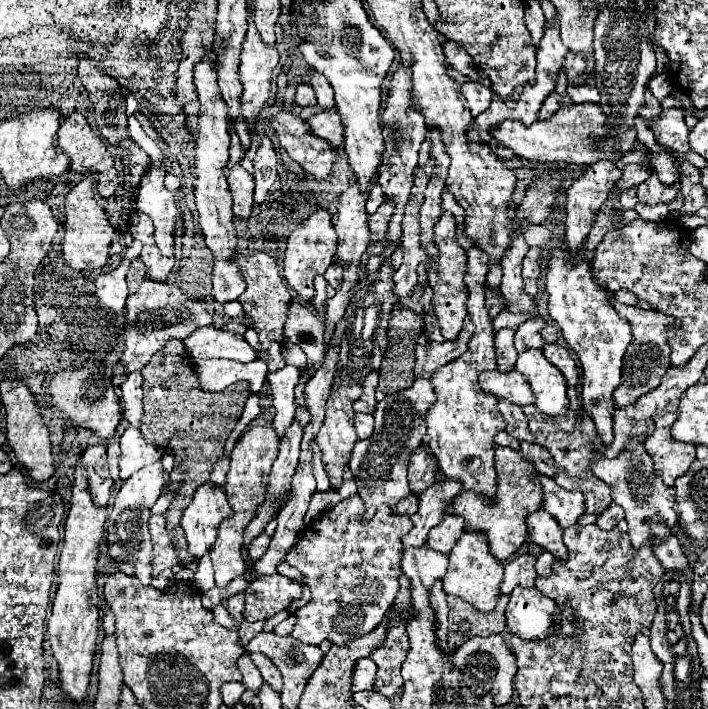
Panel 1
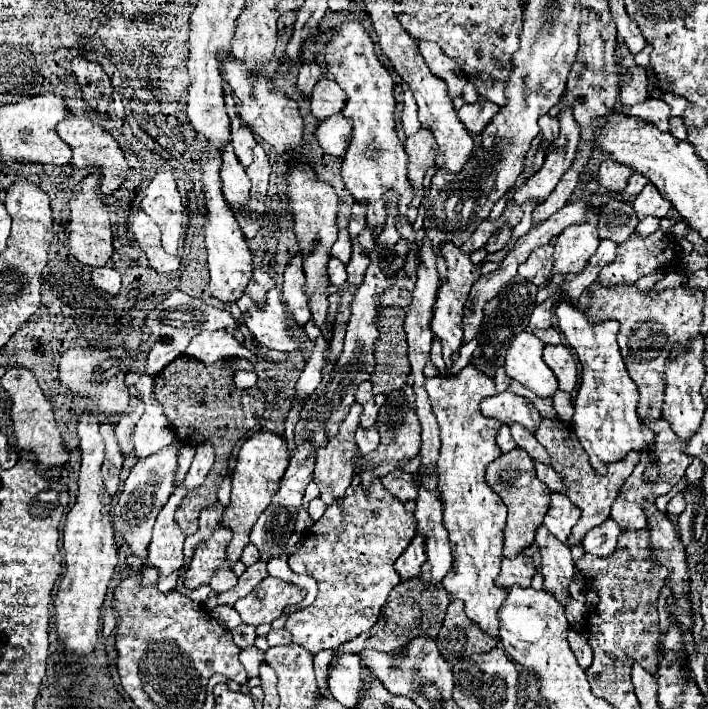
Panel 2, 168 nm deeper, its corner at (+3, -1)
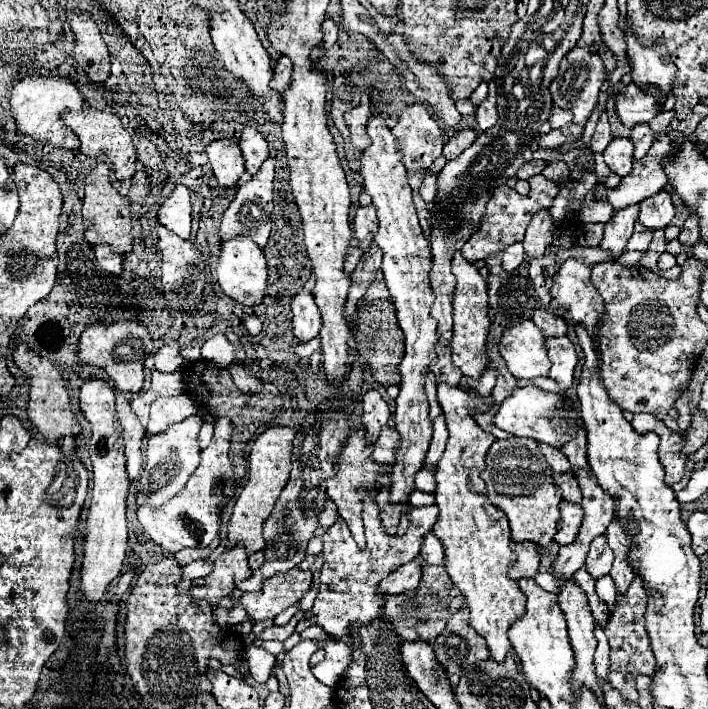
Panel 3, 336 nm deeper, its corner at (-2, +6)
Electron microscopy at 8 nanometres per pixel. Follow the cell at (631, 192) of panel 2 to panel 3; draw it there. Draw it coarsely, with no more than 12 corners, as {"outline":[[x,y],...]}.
{"outline":[[638,125],[630,133],[634,161],[642,161],[656,141],[648,125]]}

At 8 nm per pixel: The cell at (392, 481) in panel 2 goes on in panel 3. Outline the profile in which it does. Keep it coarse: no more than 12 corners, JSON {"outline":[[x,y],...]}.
{"outline":[[382,487],[378,509],[390,533],[399,525],[404,503],[390,503],[390,487]]}

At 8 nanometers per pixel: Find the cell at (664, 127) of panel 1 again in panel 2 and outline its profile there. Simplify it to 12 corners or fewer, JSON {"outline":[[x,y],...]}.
{"outline":[[659,98],[633,104],[627,116],[669,130],[669,106]]}

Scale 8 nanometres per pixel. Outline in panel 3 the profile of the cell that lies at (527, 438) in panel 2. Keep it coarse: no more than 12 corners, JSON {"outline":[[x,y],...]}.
{"outline":[[546,443],[538,449],[554,471],[564,473],[572,469],[560,449]]}

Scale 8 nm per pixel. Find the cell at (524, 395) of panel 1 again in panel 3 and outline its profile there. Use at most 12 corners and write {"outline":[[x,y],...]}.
{"outline":[[514,389],[494,425],[562,447],[572,415],[558,393]]}

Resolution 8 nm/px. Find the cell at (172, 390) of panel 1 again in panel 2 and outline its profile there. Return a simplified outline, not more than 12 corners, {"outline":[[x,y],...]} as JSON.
{"outline":[[181,356],[155,376],[155,396],[187,444],[217,454],[203,488],[175,514],[195,534],[215,506],[239,442],[233,372]]}

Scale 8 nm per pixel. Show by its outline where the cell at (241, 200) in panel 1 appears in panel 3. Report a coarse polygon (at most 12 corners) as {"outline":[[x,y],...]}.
{"outline":[[232,139],[206,147],[222,187],[236,187],[244,157]]}

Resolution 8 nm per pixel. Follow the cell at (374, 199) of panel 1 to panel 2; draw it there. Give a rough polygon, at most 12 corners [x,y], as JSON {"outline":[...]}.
{"outline":[[353,204],[351,222],[347,226],[351,240],[365,224],[365,208]]}

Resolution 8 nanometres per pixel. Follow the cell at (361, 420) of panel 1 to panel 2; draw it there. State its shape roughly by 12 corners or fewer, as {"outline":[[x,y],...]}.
{"outline":[[359,428],[355,438],[361,454],[379,446],[379,432]]}

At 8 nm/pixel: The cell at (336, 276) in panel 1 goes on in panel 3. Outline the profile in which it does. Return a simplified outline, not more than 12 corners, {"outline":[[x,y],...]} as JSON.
{"outline":[[350,249],[344,261],[344,273],[356,269],[362,249]]}

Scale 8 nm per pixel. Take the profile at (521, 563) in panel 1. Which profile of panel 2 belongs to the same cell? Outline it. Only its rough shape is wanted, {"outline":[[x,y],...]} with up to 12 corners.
{"outline":[[517,554],[501,562],[495,584],[511,588],[531,586],[535,564],[529,556]]}

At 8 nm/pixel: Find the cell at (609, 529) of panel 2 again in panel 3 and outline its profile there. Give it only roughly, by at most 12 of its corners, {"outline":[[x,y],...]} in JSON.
{"outline":[[606,535],[590,543],[586,567],[594,579],[610,573],[614,553]]}

